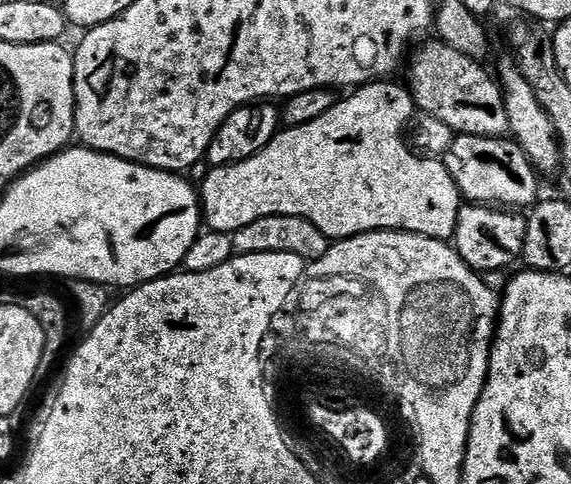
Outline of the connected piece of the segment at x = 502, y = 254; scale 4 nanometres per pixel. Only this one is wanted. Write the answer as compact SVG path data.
M463 205L459 208L459 220L455 226L453 246L459 252L463 262L476 273L483 271L499 271L510 265L514 259L518 260L523 254L523 242L527 232L527 219L522 214L511 209L500 209L495 205Z

